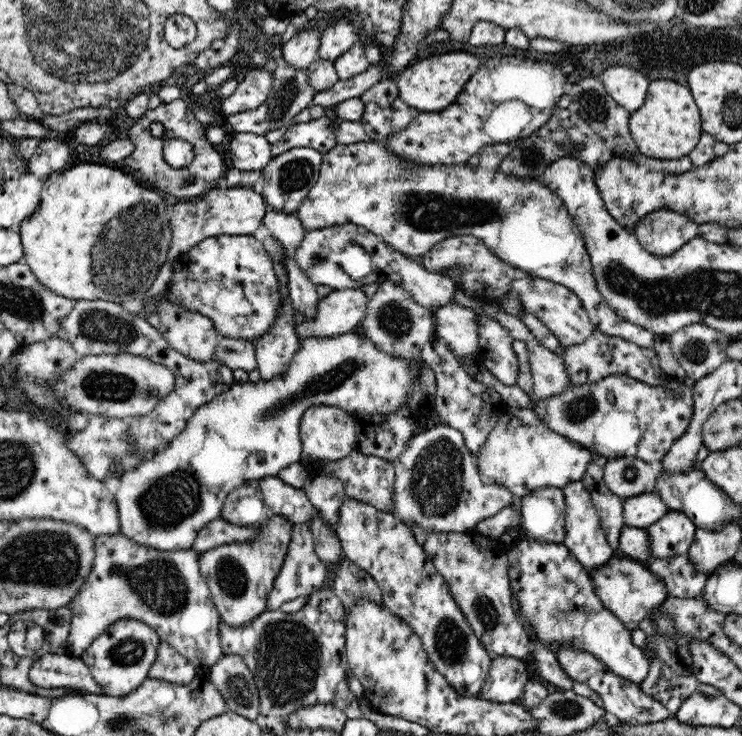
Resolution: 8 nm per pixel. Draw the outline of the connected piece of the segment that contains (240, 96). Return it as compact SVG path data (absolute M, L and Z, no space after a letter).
M252 70L238 84L234 94L222 99L221 109L225 115L234 115L258 108L270 95L274 78L268 70Z

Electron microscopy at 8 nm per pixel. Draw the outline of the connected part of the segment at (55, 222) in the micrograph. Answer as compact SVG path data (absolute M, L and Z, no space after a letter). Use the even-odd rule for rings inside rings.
M92 159L90 164L78 164L78 166L72 166L66 168L64 171L52 173L43 178L42 188L42 204L38 206L38 210L29 216L18 227L18 232L21 234L21 243L23 244L24 259L31 271L36 275L36 278L54 291L60 296L67 296L74 300L107 300L110 302L128 302L128 300L138 300L148 294L154 278L158 276L160 268L168 261L168 251L171 245L172 228L170 220L166 216L166 205L168 201L167 196L162 192L152 189L150 186L142 186L138 184L138 179L132 172L128 170L120 169L115 166L110 166L102 162L102 164L96 164L98 160ZM146 206L150 210L152 216L140 216L142 212L146 212Z

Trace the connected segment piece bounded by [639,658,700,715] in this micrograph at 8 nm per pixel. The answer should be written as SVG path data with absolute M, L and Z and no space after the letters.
M659 658L650 661L649 673L639 685L647 696L662 703L672 715L695 692L699 683L694 674L678 674Z

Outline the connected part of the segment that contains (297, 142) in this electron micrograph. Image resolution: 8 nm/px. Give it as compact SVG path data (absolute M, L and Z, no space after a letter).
M324 113L308 122L293 123L283 132L283 137L271 145L273 156L278 156L294 146L308 146L321 152L328 152L337 143L336 120Z

